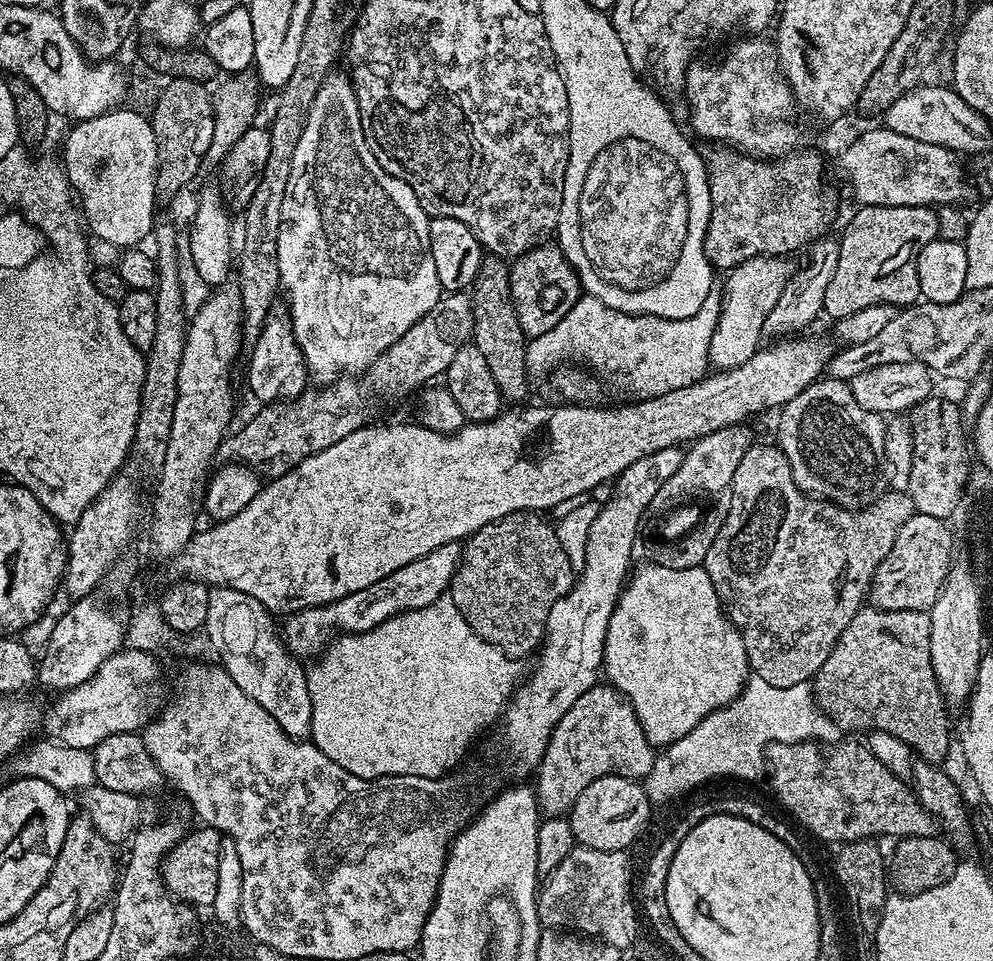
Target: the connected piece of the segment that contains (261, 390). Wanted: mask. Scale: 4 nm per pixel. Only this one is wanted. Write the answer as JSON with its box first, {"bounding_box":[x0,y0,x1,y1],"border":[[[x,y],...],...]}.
{"bounding_box":[248,302,310,405],"border":[[[276,302],[272,305],[266,322],[251,348],[252,357],[248,360],[248,388],[252,391],[253,398],[260,400],[256,402],[259,402],[261,405],[291,402],[297,400],[309,387],[310,373],[304,365],[304,355],[292,333],[292,319],[288,316],[288,309],[283,303]]]}

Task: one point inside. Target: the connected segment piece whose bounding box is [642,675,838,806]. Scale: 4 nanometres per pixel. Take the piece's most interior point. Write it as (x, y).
(732, 741)

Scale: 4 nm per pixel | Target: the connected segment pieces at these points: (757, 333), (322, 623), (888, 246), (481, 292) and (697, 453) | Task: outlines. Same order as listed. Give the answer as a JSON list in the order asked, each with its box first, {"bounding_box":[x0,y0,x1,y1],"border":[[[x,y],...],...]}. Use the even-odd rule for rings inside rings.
[{"bounding_box":[708,256,794,371],"border":[[[755,256],[727,273],[728,278],[720,292],[719,322],[710,340],[708,361],[713,369],[728,371],[742,365],[759,351],[765,320],[794,271],[787,262],[781,257]]]},{"bounding_box":[282,543,461,658],"border":[[[459,543],[438,546],[438,550],[430,550],[430,554],[402,566],[402,570],[394,570],[394,574],[374,582],[374,586],[366,586],[366,590],[358,590],[346,598],[332,600],[319,608],[303,608],[301,612],[291,613],[285,619],[288,621],[282,624],[282,639],[288,651],[297,658],[316,658],[341,633],[369,632],[374,626],[386,622],[399,612],[430,606],[430,602],[451,589],[452,575],[460,565],[461,551]]]},{"bounding_box":[823,204,939,321],"border":[[[866,204],[855,209],[844,233],[838,236],[838,266],[834,266],[834,278],[826,286],[823,315],[833,316],[833,321],[845,320],[848,315],[875,304],[913,305],[921,299],[918,286],[918,254],[931,240],[939,237],[939,218],[935,207],[922,206],[874,206]]]},{"bounding_box":[470,255,530,406],"border":[[[481,255],[480,265],[470,289],[472,313],[476,323],[472,328],[471,343],[476,344],[479,353],[486,358],[502,400],[509,405],[516,406],[527,401],[524,399],[528,396],[530,377],[524,357],[526,337],[518,322],[516,307],[512,305],[512,297],[508,294],[509,267],[509,261],[505,257]]]},{"bounding_box":[652,425,750,511],"border":[[[732,425],[693,441],[685,451],[682,464],[673,477],[658,488],[652,499],[652,508],[655,511],[666,510],[696,500],[702,502],[710,492],[722,492],[726,484],[732,484],[734,471],[737,470],[745,450],[750,447],[750,439],[748,440],[745,430],[743,425]]]}]

